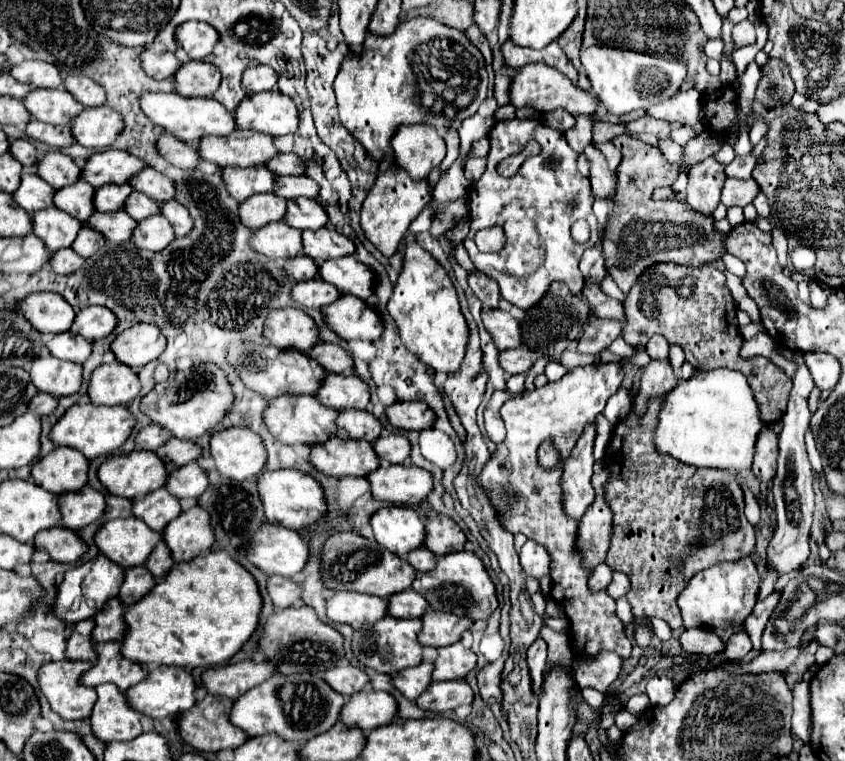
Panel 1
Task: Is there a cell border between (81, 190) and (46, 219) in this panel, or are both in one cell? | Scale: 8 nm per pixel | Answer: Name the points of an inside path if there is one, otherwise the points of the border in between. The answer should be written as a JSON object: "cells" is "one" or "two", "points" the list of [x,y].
{"cells":"two","points":[[53,206],[56,207],[56,209],[59,209],[60,211],[65,211],[68,215],[71,215],[72,217],[78,219],[78,221],[83,222]]}

